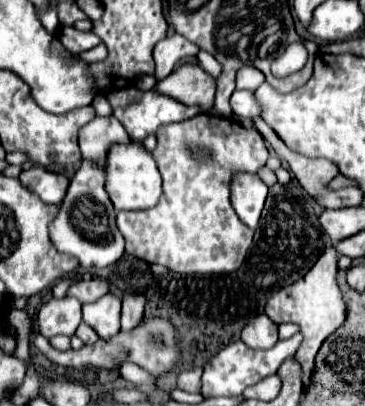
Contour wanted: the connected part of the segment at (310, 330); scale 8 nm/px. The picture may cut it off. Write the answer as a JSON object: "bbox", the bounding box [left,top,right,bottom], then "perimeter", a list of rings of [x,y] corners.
{"bbox":[266,247,346,389],"perimeter":[[[334,247],[326,249],[320,259],[314,263],[314,267],[306,273],[306,277],[298,279],[294,285],[288,285],[288,287],[282,287],[280,291],[272,293],[266,301],[266,315],[276,321],[276,323],[298,323],[300,325],[300,333],[302,333],[302,345],[298,347],[294,359],[300,363],[302,367],[302,379],[304,379],[304,387],[308,389],[312,385],[312,373],[315,369],[315,356],[322,345],[322,341],[334,333],[344,317],[346,317],[346,305],[342,301],[342,293],[338,289],[338,283],[336,283],[336,261],[338,261],[338,253]]]}

